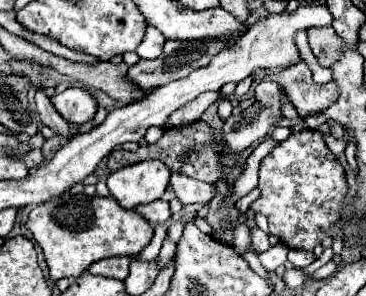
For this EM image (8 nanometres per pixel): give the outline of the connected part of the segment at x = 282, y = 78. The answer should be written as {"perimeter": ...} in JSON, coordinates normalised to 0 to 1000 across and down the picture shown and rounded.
{"perimeter":[[[817,206],[811,220],[795,220],[790,233],[762,233],[730,253],[724,267],[762,274],[790,341],[806,355],[806,368],[822,389],[888,375],[921,341],[921,294],[910,287],[910,274],[888,287],[850,280],[850,240],[833,220],[833,206]]]}

